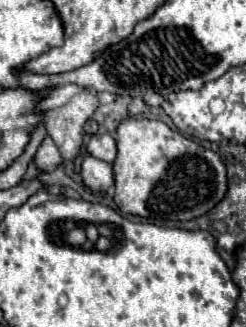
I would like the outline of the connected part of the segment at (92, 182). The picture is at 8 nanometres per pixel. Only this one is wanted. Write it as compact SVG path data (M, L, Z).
M88 155L82 161L82 181L92 191L108 191L114 183L112 165Z

